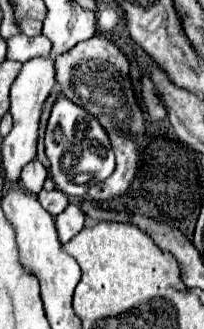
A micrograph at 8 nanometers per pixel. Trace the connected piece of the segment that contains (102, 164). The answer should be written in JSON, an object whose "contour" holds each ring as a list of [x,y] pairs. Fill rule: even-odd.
{"contour":[[[58,96],[52,106],[44,144],[46,156],[52,164],[50,166],[52,180],[58,186],[58,190],[62,190],[68,196],[84,196],[94,182],[102,182],[114,172],[116,160],[114,152],[110,150],[108,134],[94,116],[90,116],[84,108],[76,106],[74,102],[68,102],[64,96]],[[82,174],[88,176],[84,176],[82,180]]]}

